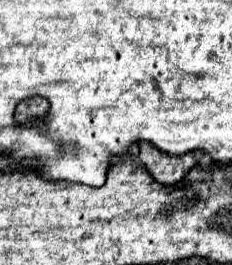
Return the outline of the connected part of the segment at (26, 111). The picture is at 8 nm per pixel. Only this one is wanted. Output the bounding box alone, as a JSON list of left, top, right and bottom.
[17,98,49,122]

